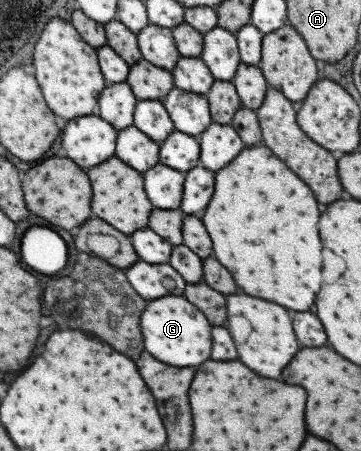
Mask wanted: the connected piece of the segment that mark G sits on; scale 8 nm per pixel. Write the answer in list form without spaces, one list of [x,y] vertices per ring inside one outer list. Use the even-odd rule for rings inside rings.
[[[168,295],[161,296],[160,300],[150,300],[140,314],[140,334],[144,350],[170,366],[194,366],[204,362],[210,354],[210,324],[183,296]]]

